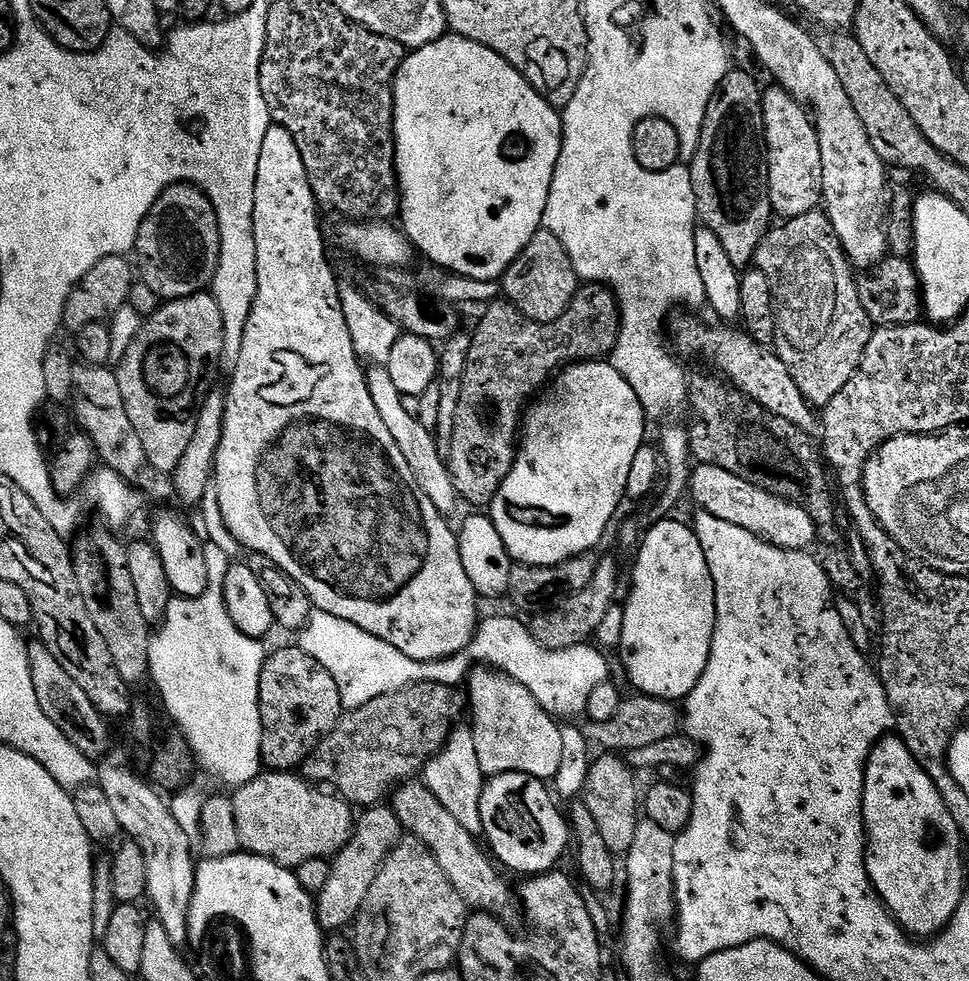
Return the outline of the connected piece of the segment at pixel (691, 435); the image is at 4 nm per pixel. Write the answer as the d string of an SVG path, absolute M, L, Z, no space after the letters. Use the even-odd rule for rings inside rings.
M716 374L696 376L687 381L687 407L692 412L692 424L687 425L688 451L696 464L719 466L746 478L754 486L787 500L801 504L816 523L821 541L832 544L836 540L836 512L832 509L834 492L828 489L830 472L822 459L819 447L812 445L813 437L798 430L786 418L770 414L756 400L733 388Z

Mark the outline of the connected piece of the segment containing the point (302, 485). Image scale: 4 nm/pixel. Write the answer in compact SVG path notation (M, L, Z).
M269 123L266 138L262 138L262 154L258 154L258 178L254 182L254 246L258 254L258 290L254 294L254 306L246 322L238 366L230 374L232 385L226 388L224 429L214 473L216 504L220 507L220 516L229 534L242 547L248 548L249 553L257 552L270 558L270 562L294 578L294 582L306 590L317 609L366 630L366 634L394 646L394 650L402 650L406 658L421 662L444 660L467 648L472 641L478 623L478 597L470 577L466 575L466 566L462 566L457 533L444 521L447 520L445 513L438 511L434 502L422 494L418 482L414 482L410 465L406 463L406 458L402 458L402 450L398 450L390 430L386 430L386 422L382 422L382 414L378 414L374 398L370 398L366 368L356 355L354 342L350 338L350 326L346 326L346 314L342 314L341 281L336 280L336 272L328 261L328 248L320 233L320 215L322 212L312 193L298 142L294 142L290 130L280 124Z

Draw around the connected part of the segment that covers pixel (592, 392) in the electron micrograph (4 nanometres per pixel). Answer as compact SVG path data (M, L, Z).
M586 360L569 364L551 381L547 391L522 417L516 461L490 505L494 526L498 526L498 534L502 534L502 542L513 561L550 566L597 547L595 544L603 538L620 503L625 503L630 465L634 454L646 444L644 424L644 407L638 402L638 394L630 390L630 382L610 362Z

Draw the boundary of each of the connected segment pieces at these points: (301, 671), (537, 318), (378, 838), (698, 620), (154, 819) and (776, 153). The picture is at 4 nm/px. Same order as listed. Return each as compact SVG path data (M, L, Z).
M299 646L280 648L269 655L260 675L263 767L273 772L299 769L340 721L339 686L330 671Z
M541 230L530 238L526 250L514 258L502 277L502 292L507 303L512 304L526 318L535 324L549 324L564 316L564 311L576 297L578 277L566 246L546 230Z
M368 806L363 809L364 812L359 813L358 819L354 824L353 836L348 840L343 850L337 852L331 859L330 877L326 882L324 889L316 894L315 906L316 913L319 918L319 924L323 931L338 932L342 927L348 927L355 921L356 916L360 913L362 903L366 900L370 888L374 884L375 878L378 876L378 870L384 864L386 857L389 856L390 850L398 844L403 837L403 829L398 822L398 818L393 814L391 807L388 806Z
M660 520L652 529L643 533L640 547L635 553L636 565L632 568L632 589L628 592L628 601L624 604L624 621L620 624L620 660L624 663L624 672L633 684L637 693L653 696L659 700L673 702L683 701L698 686L698 678L702 678L702 670L706 670L706 662L710 658L710 646L714 638L714 622L716 621L716 583L710 574L710 566L706 566L706 554L702 550L702 542L698 542L695 531L688 528L680 520Z
M107 764L99 767L96 780L117 815L121 831L126 836L130 835L131 843L142 850L146 862L146 896L149 901L152 899L155 919L166 930L170 942L178 946L187 945L188 915L196 885L197 861L192 860L194 845L174 818L171 805L163 800L163 795L151 783L137 778L138 774L131 767Z
M779 86L763 89L762 118L764 119L764 142L768 157L768 189L772 211L784 220L793 220L821 207L822 150L818 146L816 125L803 104Z

